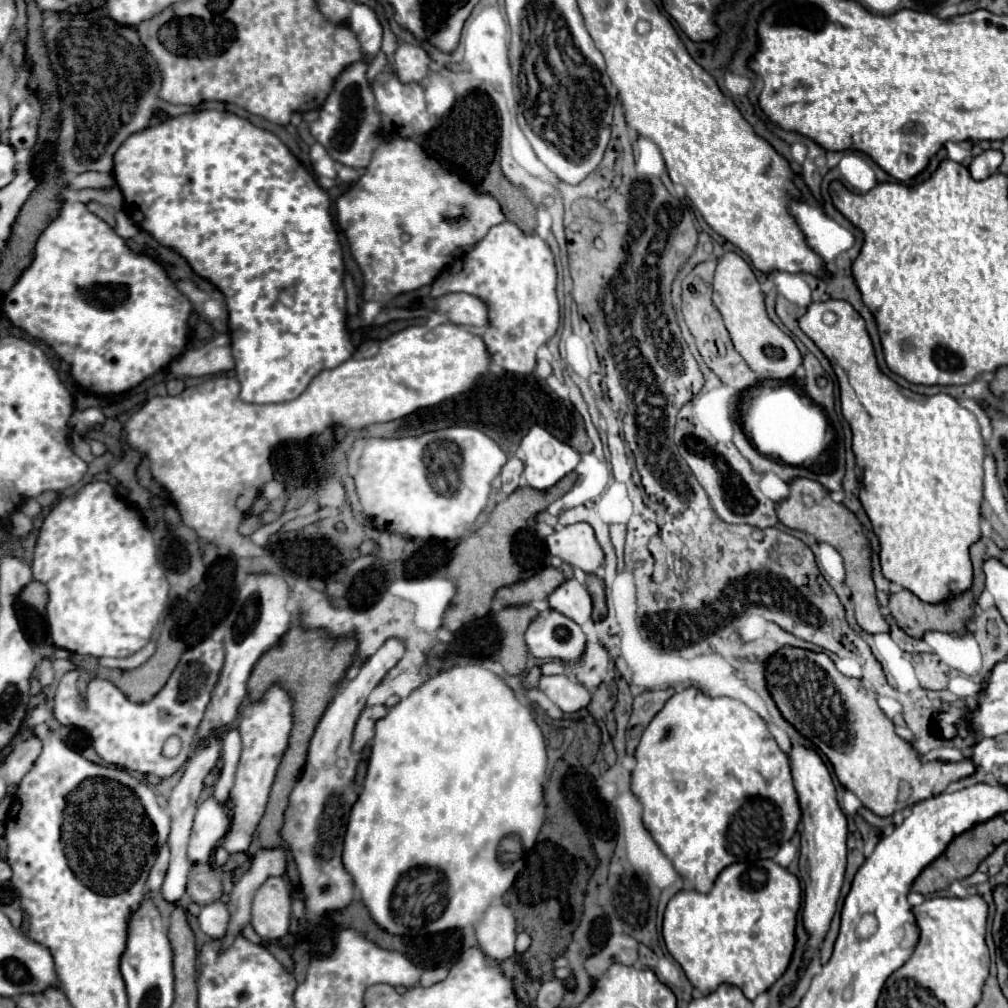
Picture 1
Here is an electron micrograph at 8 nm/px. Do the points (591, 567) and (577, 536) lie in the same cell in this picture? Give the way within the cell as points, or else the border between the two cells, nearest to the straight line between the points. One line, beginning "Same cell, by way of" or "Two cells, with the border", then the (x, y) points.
Same cell, by way of (584, 552)

